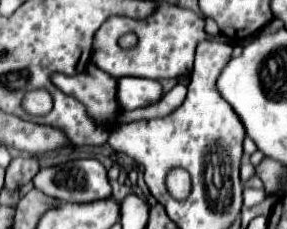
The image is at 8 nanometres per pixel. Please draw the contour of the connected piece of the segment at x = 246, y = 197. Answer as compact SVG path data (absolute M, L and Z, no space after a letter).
M264 188L261 189L243 189L243 205L245 207L253 207L260 204L267 197L267 193Z

